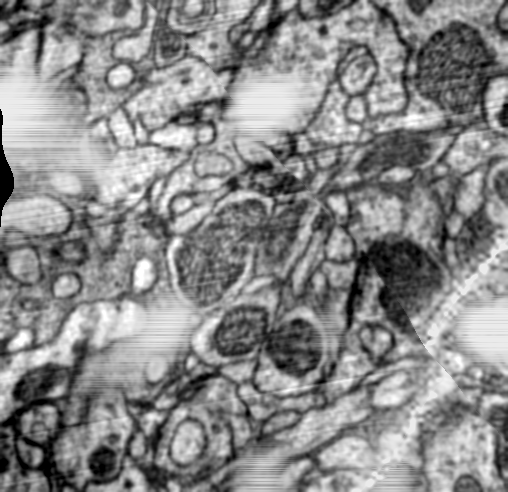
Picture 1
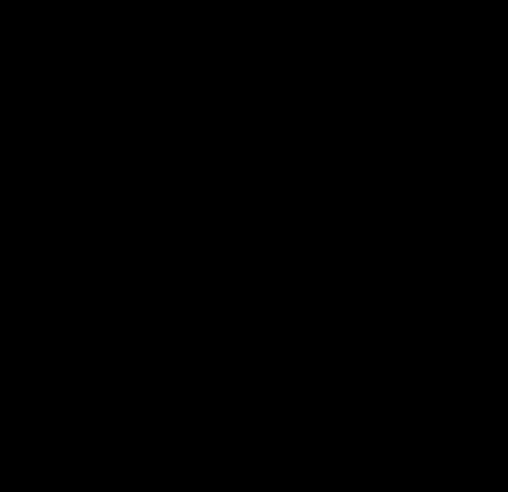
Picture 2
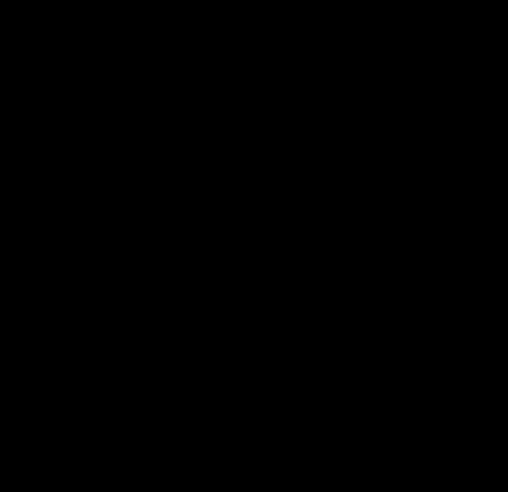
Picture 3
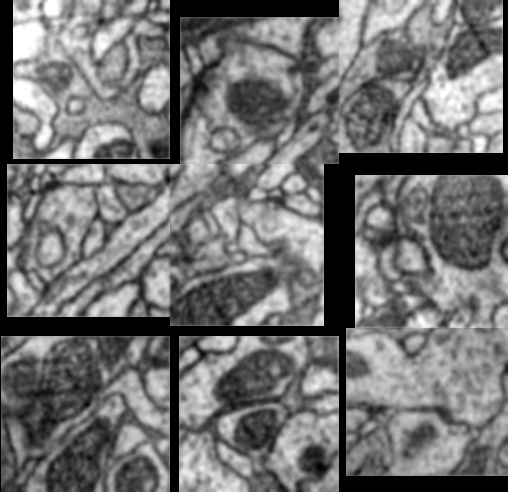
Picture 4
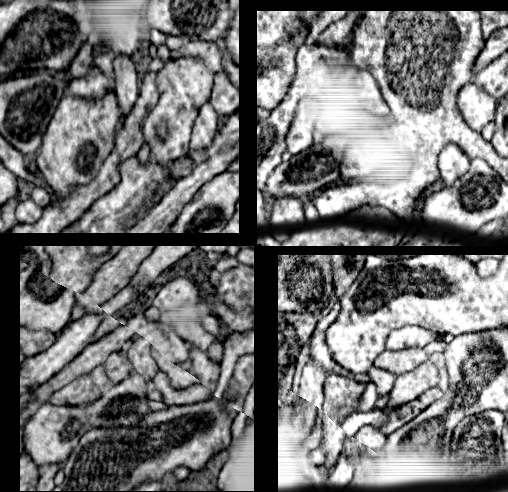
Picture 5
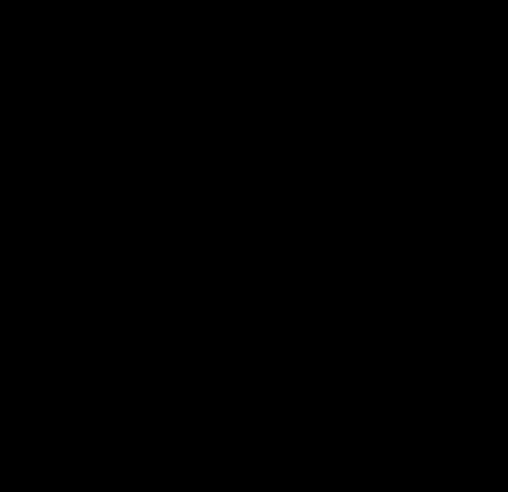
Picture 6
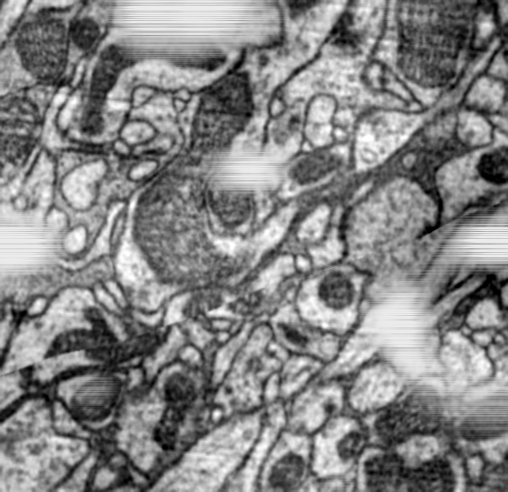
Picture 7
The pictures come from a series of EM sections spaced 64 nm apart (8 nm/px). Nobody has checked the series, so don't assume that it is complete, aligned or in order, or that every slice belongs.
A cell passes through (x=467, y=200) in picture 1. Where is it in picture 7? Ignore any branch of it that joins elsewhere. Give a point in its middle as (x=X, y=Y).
(x=475, y=129)

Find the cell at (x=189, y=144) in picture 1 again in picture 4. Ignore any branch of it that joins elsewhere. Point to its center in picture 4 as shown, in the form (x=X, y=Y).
(x=351, y=419)

